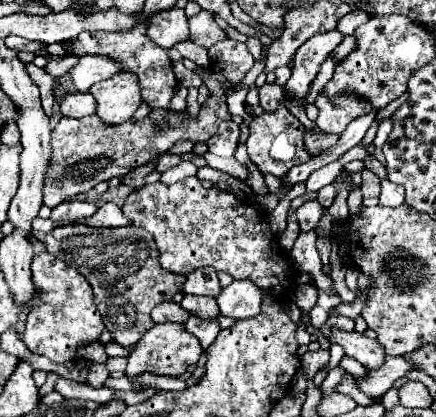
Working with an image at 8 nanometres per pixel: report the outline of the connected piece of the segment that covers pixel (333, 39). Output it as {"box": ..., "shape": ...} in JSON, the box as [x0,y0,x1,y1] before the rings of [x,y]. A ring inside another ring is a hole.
{"box":[286,30,344,102],"shape":[[[330,30],[330,32],[314,34],[314,38],[310,38],[300,46],[300,50],[294,54],[292,78],[286,84],[290,100],[304,102],[308,86],[316,78],[320,64],[332,54],[332,50],[342,40],[344,40],[344,34],[340,34],[338,30]]]}

